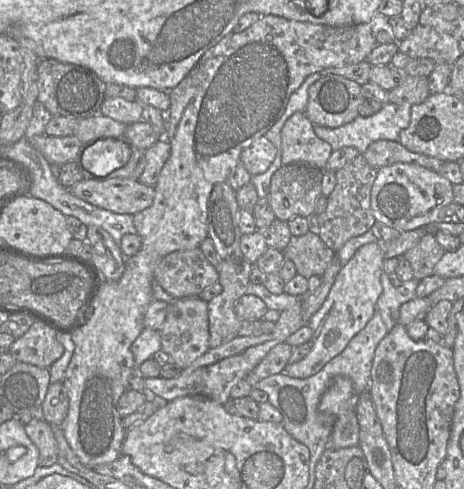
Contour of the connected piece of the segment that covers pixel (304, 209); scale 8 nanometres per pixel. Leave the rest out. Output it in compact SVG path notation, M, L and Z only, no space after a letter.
M303 163L282 165L272 176L267 196L278 220L310 217L322 195L324 169Z

